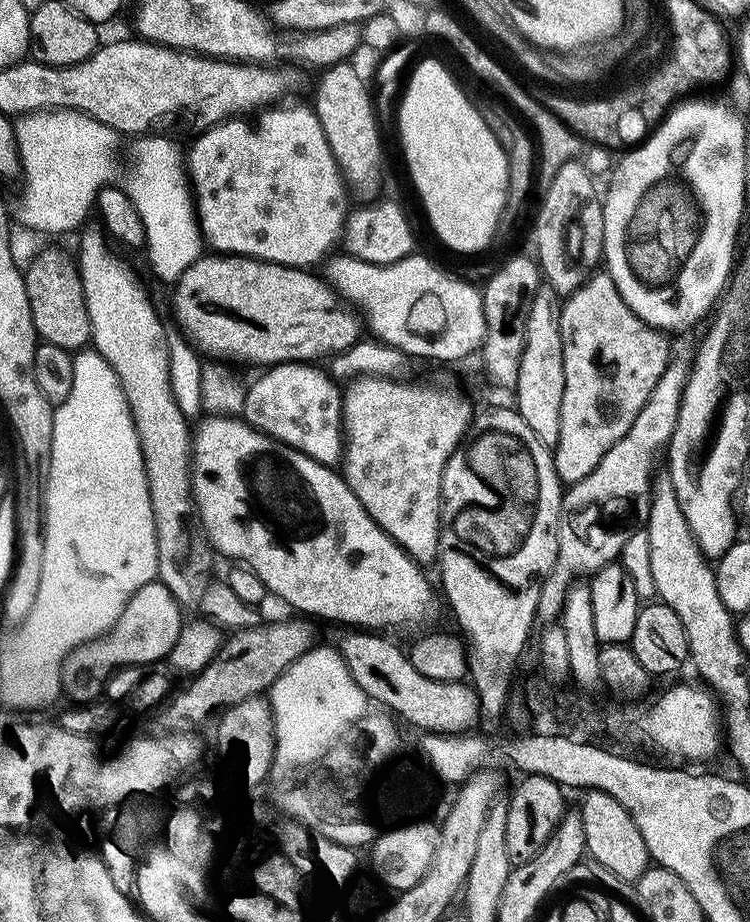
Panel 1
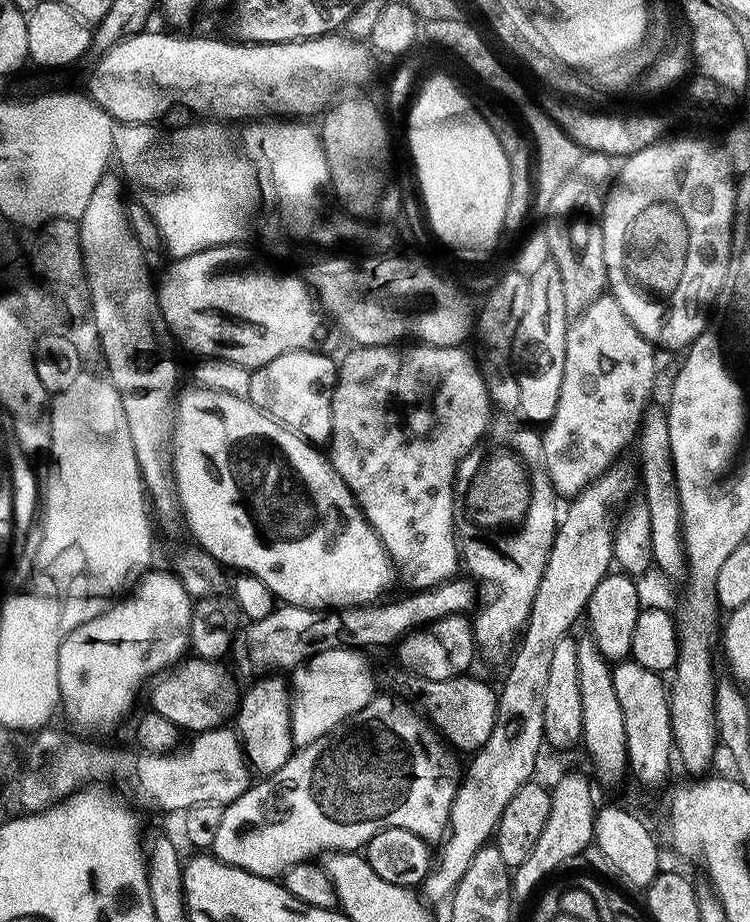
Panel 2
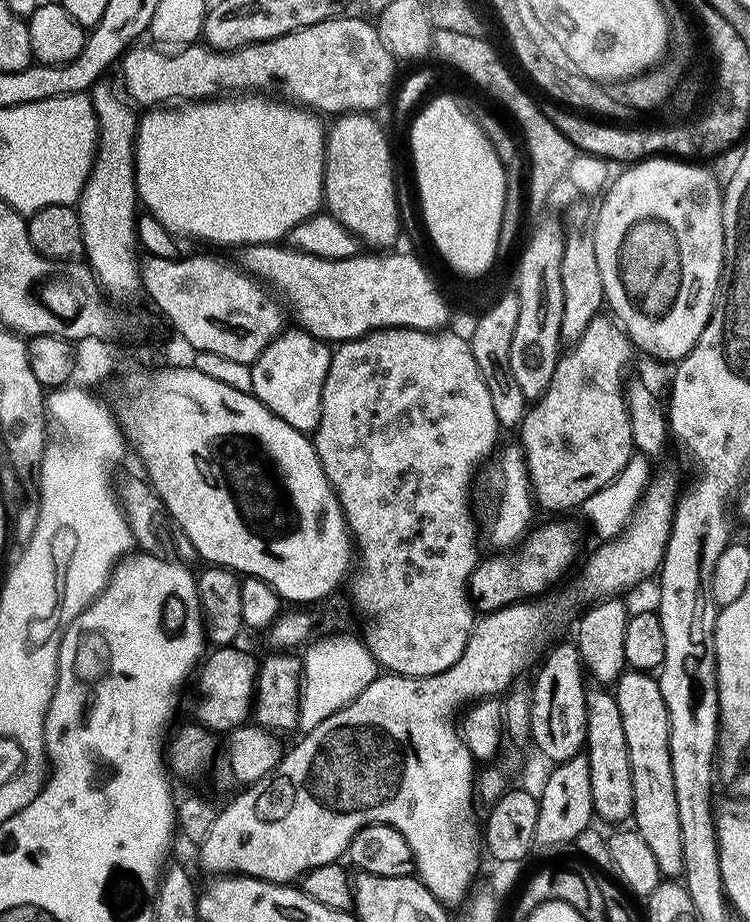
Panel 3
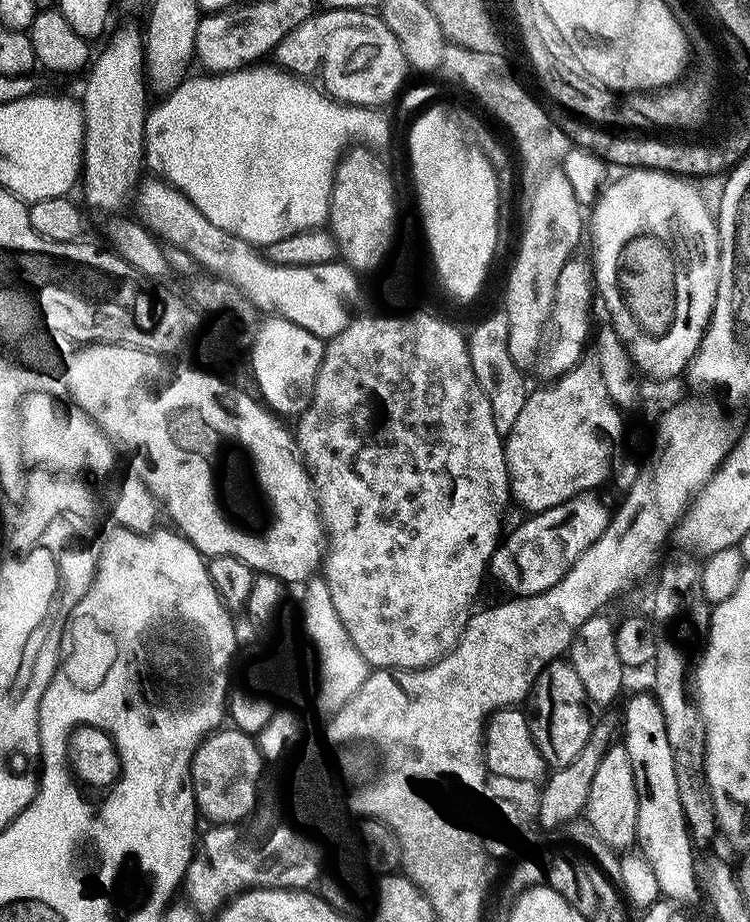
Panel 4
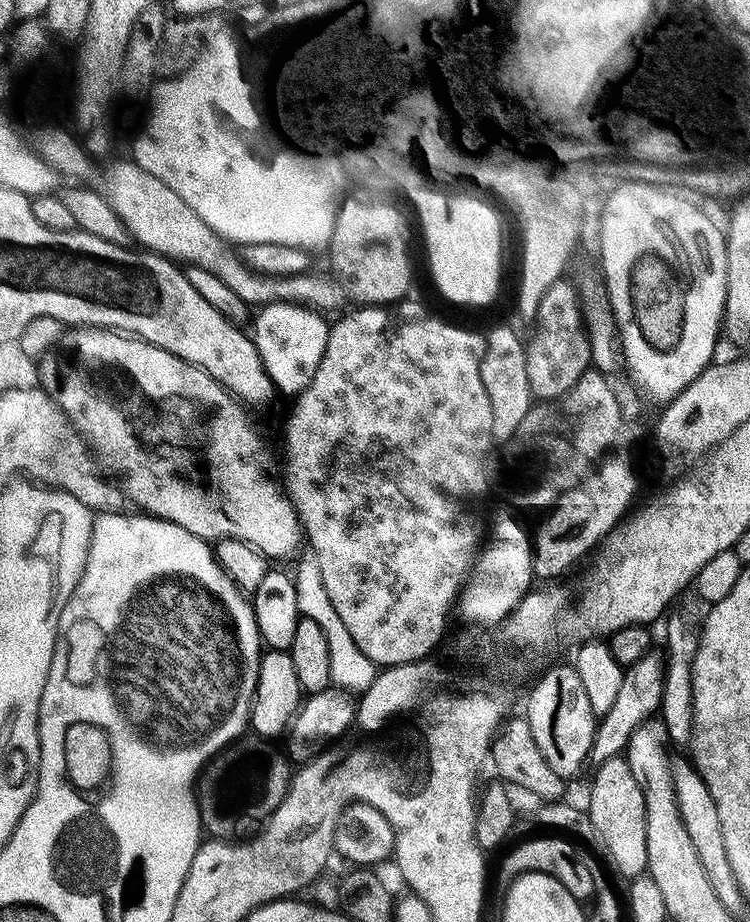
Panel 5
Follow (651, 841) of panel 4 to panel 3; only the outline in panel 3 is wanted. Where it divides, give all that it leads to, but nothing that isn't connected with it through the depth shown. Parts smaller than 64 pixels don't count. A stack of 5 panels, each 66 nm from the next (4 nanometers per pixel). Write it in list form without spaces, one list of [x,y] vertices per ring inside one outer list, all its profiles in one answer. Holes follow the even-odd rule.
[[[626,670],[614,686],[614,695],[622,715],[630,776],[634,791],[632,822],[646,840],[654,858],[658,858],[661,873],[668,878],[681,875],[683,854],[681,826],[677,808],[669,751],[669,712],[662,699],[659,681],[645,671]]]

